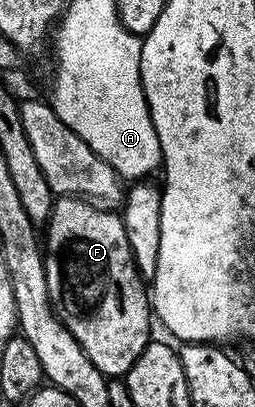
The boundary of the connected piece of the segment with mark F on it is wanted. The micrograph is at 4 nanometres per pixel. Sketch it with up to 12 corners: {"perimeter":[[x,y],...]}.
{"perimeter":[[57,196],[48,298],[90,363],[123,378],[150,293],[121,214]]}

